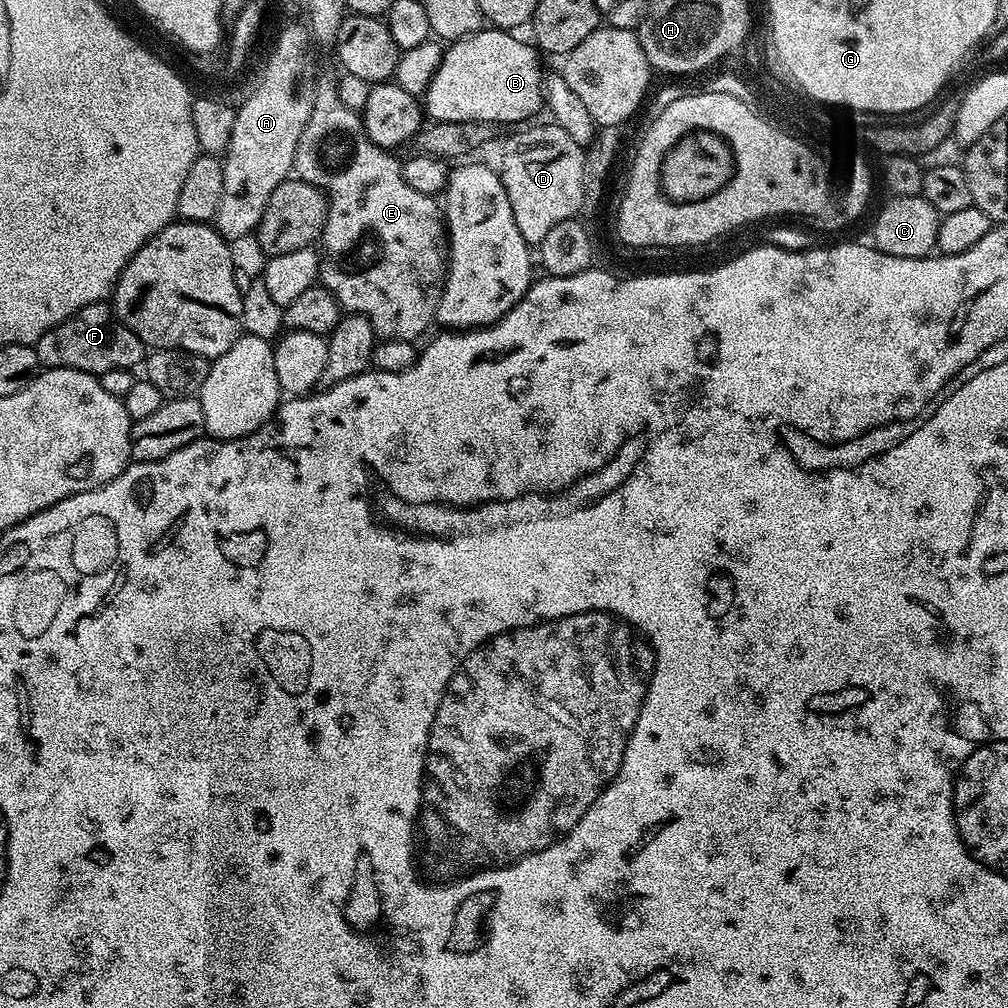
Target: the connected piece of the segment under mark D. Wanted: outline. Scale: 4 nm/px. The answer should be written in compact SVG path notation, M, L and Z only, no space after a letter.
M547 122L541 128L528 128L516 130L512 137L504 144L504 153L500 156L500 164L498 163L498 171L502 186L506 186L506 198L510 198L510 210L514 210L514 222L518 226L518 230L522 234L522 238L529 246L539 246L542 238L546 238L546 234L550 234L553 226L558 226L558 222L566 222L567 220L579 217L583 209L583 164L585 160L585 149L578 146L578 142L574 142L574 138L570 138L570 134L566 134L566 130L559 128L554 122Z

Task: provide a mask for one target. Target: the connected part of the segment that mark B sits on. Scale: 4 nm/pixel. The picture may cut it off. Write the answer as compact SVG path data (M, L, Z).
M495 26L485 27L483 30L476 32L473 36L468 36L464 40L457 40L449 43L444 50L444 57L442 62L438 66L438 70L434 74L434 78L430 82L428 91L424 93L422 97L423 107L426 109L427 115L431 117L433 121L441 120L442 122L466 122L467 120L481 120L487 124L493 126L501 126L500 124L516 124L512 126L520 126L528 120L536 111L545 107L544 102L544 78L546 75L545 69L540 69L540 59L542 59L541 53L537 51L535 47L527 39L519 40L519 35L513 34L508 30L501 30Z

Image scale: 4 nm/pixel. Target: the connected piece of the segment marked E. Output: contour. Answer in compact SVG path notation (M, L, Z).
M331 83L319 85L316 101L312 107L310 118L306 122L306 130L302 130L302 138L298 138L298 150L296 151L296 163L294 172L299 179L305 180L310 186L320 189L328 202L328 217L324 223L324 233L320 236L318 244L322 249L320 257L319 283L340 303L345 313L357 312L360 316L370 318L377 337L380 340L411 340L419 341L419 336L433 326L436 320L436 311L440 305L440 299L444 293L444 281L448 279L448 265L450 263L450 241L446 227L446 217L435 195L419 193L403 178L401 161L395 160L393 153L386 148L379 148L364 132L364 122L361 113L342 106L335 87Z

